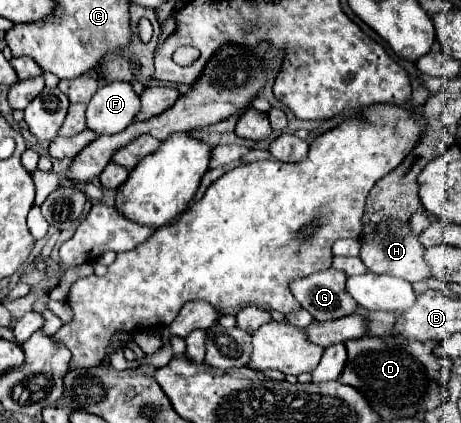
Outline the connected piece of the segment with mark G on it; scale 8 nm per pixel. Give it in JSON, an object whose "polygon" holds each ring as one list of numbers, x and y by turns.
{"polygon":[[329,268,289,284,295,300,305,308,313,320,327,322,349,316,357,310,357,302,345,290,345,272]]}

